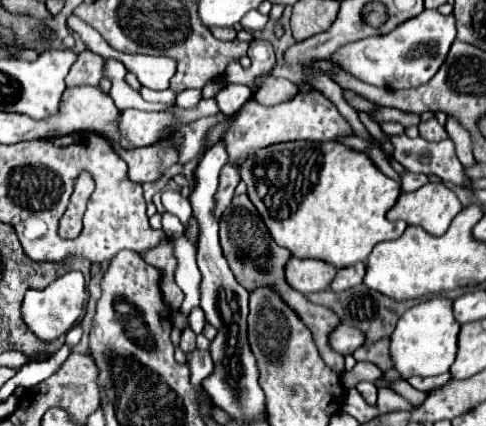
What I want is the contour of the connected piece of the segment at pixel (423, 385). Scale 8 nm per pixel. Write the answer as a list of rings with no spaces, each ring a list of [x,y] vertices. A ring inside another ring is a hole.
[[[449,373],[439,375],[439,377],[409,377],[407,381],[411,383],[411,387],[417,387],[419,391],[429,391],[431,387],[441,387],[451,379]]]

